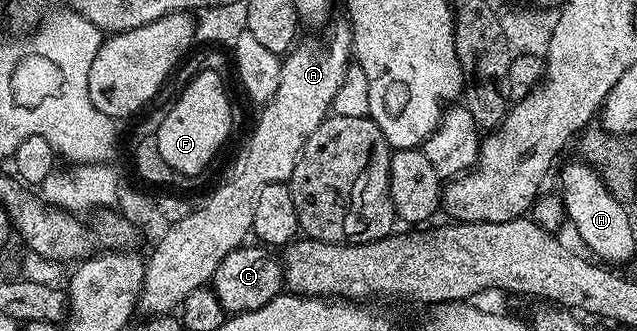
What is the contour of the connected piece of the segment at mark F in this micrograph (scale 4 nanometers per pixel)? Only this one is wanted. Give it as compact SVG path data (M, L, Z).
M201 70L181 90L173 107L161 118L155 127L159 153L175 172L186 176L198 176L213 162L221 145L233 130L233 106L225 91L225 82L213 70Z

